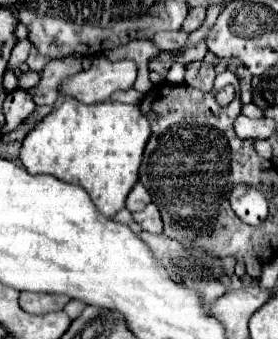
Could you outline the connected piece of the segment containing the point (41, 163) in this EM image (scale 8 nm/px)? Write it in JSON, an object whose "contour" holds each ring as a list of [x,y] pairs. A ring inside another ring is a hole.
{"contour":[[[65,97],[65,101],[59,103],[45,119],[41,119],[41,123],[37,123],[37,127],[25,137],[19,159],[23,161],[25,169],[31,175],[45,173],[45,175],[53,175],[61,181],[83,187],[89,193],[95,207],[103,215],[113,217],[119,209],[125,207],[125,199],[139,179],[139,165],[143,159],[143,151],[145,151],[149,133],[151,133],[149,121],[145,119],[145,115],[139,111],[137,105],[125,105],[119,101],[85,105],[73,97]]]}

